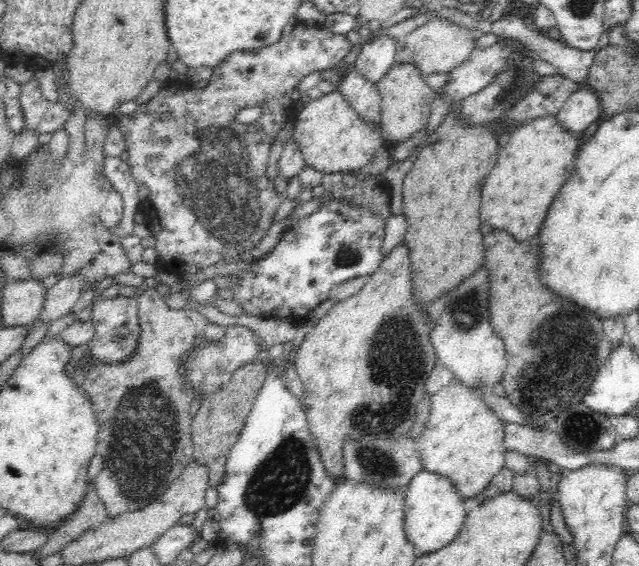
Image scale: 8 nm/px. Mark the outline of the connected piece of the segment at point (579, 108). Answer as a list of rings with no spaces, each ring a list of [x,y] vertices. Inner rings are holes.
[[[581,85],[567,97],[563,107],[556,113],[556,120],[575,137],[594,122],[601,119],[601,102],[599,96],[589,85]]]

